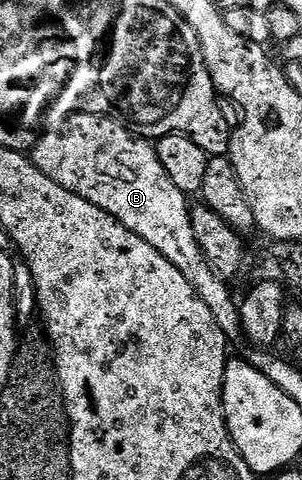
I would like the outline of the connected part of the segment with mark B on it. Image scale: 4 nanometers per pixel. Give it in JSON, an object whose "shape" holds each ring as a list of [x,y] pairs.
{"shape":[[[78,114],[70,116],[64,124],[46,131],[31,150],[31,159],[39,170],[43,170],[43,174],[47,174],[47,178],[51,178],[51,182],[59,182],[59,186],[71,190],[71,194],[79,194],[79,198],[87,198],[87,202],[99,206],[99,210],[107,210],[107,214],[127,226],[127,230],[139,234],[139,238],[155,246],[155,250],[159,250],[159,254],[163,254],[163,258],[167,258],[167,262],[174,264],[187,278],[187,282],[191,282],[199,298],[207,302],[211,314],[215,314],[215,322],[219,322],[219,330],[223,330],[226,341],[242,339],[238,297],[233,297],[232,290],[225,285],[228,283],[209,265],[193,229],[193,213],[191,204],[185,201],[188,200],[186,193],[181,192],[179,186],[171,182],[171,178],[167,178],[167,170],[163,170],[163,162],[159,162],[157,149],[150,141],[144,136],[136,136],[124,124],[108,116]]]}

